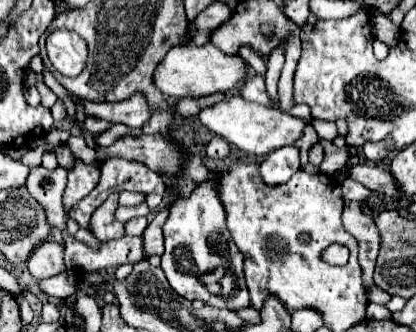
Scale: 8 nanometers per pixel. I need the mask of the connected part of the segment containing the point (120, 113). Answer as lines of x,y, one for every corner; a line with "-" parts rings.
133,95
121,103
83,103
87,115
101,117
109,123
125,123
129,127
143,127
149,121
153,109
145,103
145,95

